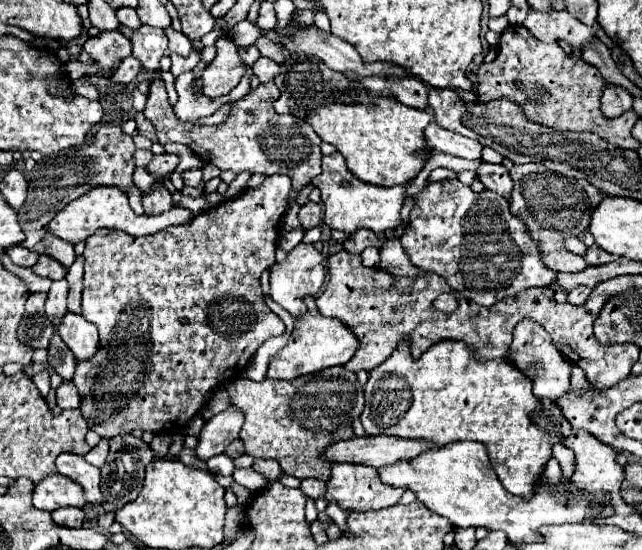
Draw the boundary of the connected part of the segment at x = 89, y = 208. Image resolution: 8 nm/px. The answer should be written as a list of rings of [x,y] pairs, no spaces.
[[[92,187],[86,195],[80,195],[78,199],[70,201],[48,225],[50,233],[54,233],[56,237],[62,237],[70,243],[78,243],[88,239],[96,229],[100,227],[108,227],[108,229],[120,229],[126,231],[130,235],[152,235],[156,231],[162,231],[164,227],[170,225],[184,225],[192,219],[192,211],[190,209],[180,209],[174,207],[158,217],[148,217],[148,215],[136,215],[128,203],[128,195],[118,189],[118,187]]]

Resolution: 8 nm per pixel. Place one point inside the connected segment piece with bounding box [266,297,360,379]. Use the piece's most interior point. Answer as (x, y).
(318, 341)

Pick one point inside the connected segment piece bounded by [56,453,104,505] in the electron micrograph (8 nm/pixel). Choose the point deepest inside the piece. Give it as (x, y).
(76, 467)

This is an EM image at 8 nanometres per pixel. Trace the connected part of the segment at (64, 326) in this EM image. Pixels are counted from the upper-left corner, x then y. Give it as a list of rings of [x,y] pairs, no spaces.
[[[66,313],[62,321],[56,323],[58,335],[72,349],[76,359],[90,359],[98,349],[98,331],[94,323],[88,323],[82,315]]]

